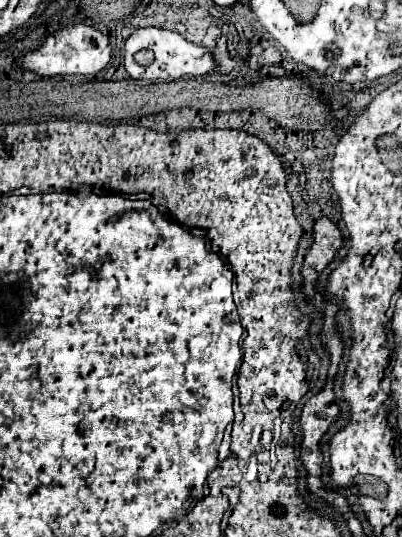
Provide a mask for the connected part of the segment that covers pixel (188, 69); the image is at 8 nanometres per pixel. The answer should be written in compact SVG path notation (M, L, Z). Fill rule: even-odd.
M141 28L135 30L125 42L125 68L133 80L143 80L143 82L179 80L179 78L197 78L197 76L213 74L217 70L217 60L213 58L209 48L187 42L179 32L165 28ZM139 50L151 50L155 54L155 60L149 66L137 64L133 54L137 54Z

